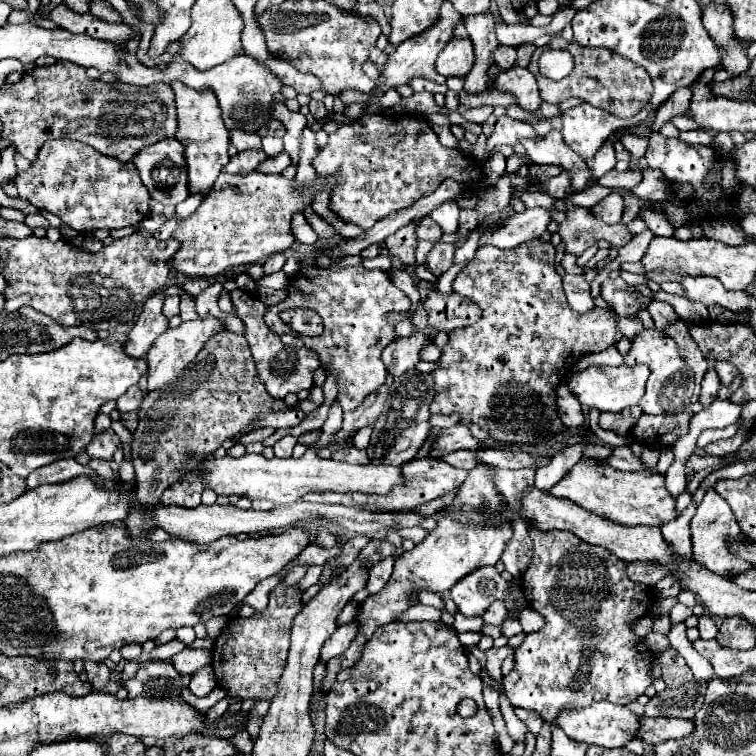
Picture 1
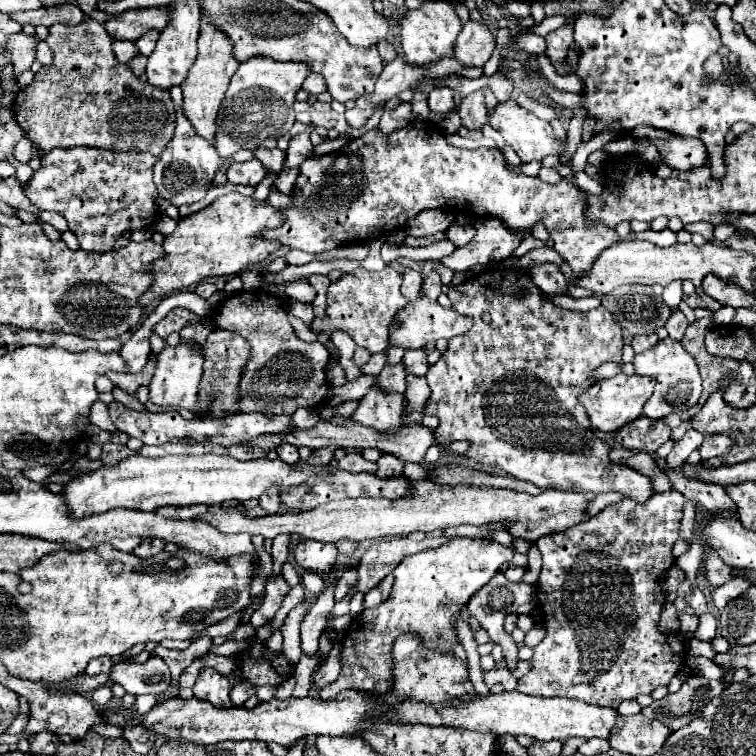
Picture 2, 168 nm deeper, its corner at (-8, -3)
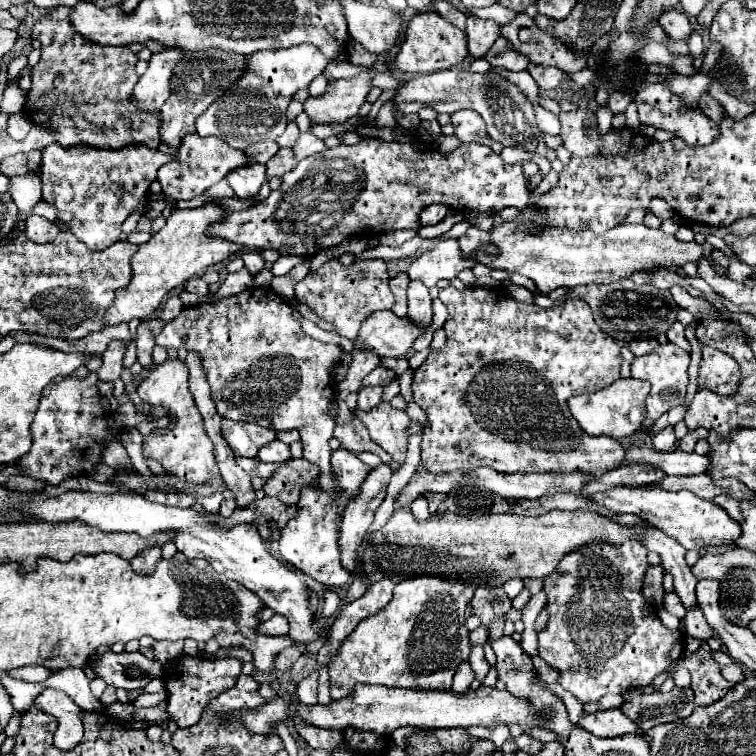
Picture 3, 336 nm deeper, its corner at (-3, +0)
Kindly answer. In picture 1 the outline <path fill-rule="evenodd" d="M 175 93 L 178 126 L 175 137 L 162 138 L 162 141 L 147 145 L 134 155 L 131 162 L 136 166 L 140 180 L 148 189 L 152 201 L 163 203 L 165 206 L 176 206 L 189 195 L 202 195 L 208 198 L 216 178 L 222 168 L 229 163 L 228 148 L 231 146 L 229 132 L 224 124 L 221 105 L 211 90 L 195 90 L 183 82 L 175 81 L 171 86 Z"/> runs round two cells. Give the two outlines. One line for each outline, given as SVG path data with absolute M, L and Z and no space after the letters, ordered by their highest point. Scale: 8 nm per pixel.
M183 82L171 86L175 93L178 126L175 138L184 147L184 159L188 175L188 191L191 195L208 198L222 168L229 163L228 148L231 146L229 132L224 124L221 105L211 90L195 90Z
M168 137L147 145L131 159L152 201L158 201L165 206L176 206L191 195L188 191L187 167L183 154L184 147L181 141L175 137Z

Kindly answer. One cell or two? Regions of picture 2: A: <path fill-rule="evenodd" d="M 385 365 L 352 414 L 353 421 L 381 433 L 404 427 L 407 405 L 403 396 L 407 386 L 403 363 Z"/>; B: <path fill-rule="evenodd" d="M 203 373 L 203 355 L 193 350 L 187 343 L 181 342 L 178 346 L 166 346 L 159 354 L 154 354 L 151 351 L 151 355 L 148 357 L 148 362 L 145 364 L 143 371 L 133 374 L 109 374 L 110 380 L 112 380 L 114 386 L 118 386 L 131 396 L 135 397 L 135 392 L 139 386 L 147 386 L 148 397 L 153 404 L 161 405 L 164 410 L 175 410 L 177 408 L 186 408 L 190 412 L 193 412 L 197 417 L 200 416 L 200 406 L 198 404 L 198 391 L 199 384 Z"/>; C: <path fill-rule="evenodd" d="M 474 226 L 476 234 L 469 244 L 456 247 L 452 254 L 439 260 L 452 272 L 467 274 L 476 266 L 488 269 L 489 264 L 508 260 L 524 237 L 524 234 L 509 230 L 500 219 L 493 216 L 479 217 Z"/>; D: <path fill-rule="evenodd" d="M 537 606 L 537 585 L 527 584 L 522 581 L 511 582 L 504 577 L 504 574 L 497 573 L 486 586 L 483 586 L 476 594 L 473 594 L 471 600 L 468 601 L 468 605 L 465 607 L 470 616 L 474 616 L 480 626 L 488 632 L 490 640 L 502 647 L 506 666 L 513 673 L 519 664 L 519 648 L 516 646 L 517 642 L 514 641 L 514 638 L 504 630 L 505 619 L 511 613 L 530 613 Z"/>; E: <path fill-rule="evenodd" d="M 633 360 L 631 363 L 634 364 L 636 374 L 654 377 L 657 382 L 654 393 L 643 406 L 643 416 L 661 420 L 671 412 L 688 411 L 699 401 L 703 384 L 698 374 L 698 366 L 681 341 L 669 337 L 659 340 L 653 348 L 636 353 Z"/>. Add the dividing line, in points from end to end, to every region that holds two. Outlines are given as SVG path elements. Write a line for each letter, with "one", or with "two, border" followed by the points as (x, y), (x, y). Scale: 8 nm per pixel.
A: two, border (375, 385), (387, 392), (403, 394)
B: two, border (157, 354), (153, 373), (147, 387)
C: one
D: one
E: one

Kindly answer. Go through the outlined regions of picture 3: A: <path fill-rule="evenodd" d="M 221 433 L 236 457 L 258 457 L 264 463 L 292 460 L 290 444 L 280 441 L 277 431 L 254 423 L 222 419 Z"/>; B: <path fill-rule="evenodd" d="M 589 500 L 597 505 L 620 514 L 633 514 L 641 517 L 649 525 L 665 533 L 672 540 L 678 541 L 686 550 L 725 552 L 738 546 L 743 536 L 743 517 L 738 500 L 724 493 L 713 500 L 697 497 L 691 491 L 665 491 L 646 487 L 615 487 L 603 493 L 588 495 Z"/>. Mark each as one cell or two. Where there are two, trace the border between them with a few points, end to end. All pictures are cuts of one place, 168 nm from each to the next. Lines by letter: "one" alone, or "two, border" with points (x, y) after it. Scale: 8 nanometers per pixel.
A: two, border (278, 439), (267, 442), (258, 451), (257, 456)
B: two, border (711, 501), (720, 506), (741, 524)

